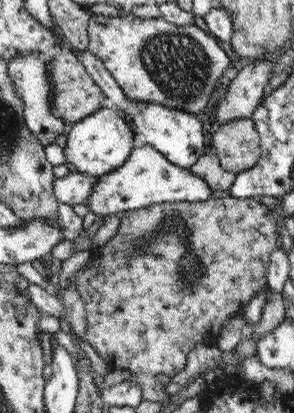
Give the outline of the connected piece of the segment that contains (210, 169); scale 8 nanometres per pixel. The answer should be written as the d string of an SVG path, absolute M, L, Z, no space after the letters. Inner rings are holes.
M205 152L199 159L190 167L190 170L199 175L199 178L207 182L207 186L211 191L225 191L231 188L235 183L237 173L227 171L217 157L217 154Z

